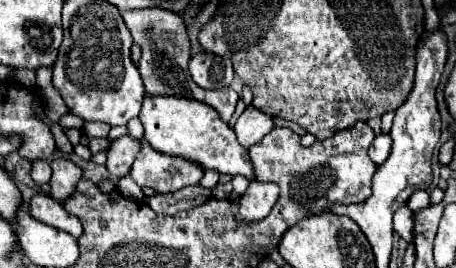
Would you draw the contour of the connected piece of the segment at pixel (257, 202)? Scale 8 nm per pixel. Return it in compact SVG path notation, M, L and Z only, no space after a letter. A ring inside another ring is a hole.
M252 181L250 187L246 189L246 193L240 197L240 211L236 215L236 219L242 223L248 221L260 221L262 217L266 217L272 209L272 205L278 199L278 185L276 183L260 183L260 181Z

